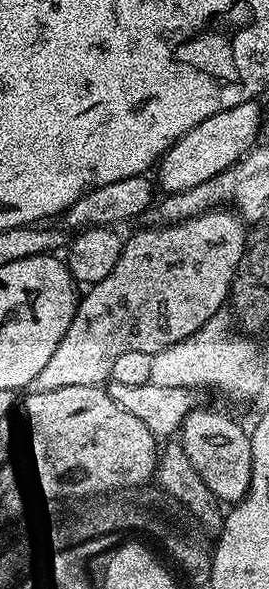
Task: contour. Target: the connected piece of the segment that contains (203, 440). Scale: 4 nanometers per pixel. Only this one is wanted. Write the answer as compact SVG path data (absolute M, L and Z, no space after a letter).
M196 407L188 412L179 430L183 452L201 479L221 503L234 505L247 496L251 484L251 441L233 420L211 409Z

